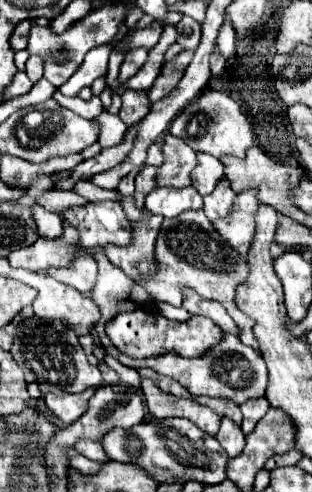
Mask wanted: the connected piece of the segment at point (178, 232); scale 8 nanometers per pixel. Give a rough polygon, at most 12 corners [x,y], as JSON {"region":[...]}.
{"region":[[202,210],[164,218],[154,300],[180,306],[182,288],[220,302],[258,348],[234,302],[246,260]]}

